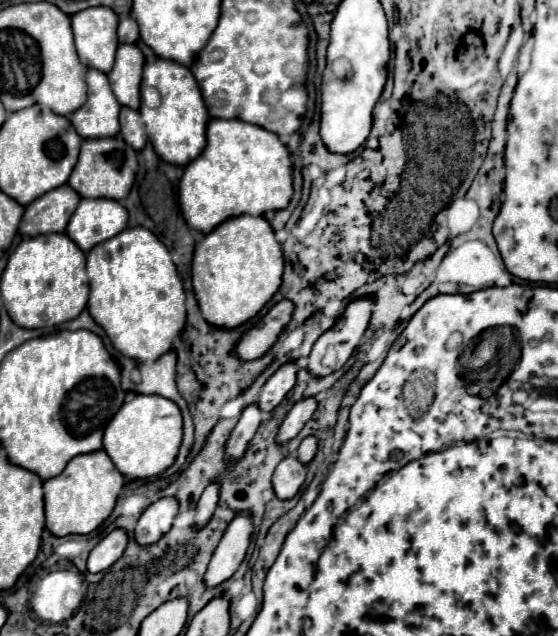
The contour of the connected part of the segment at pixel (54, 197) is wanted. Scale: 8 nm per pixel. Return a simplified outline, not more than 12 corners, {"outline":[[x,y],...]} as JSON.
{"outline":[[60,185],[34,199],[20,233],[64,233],[80,195]]}

